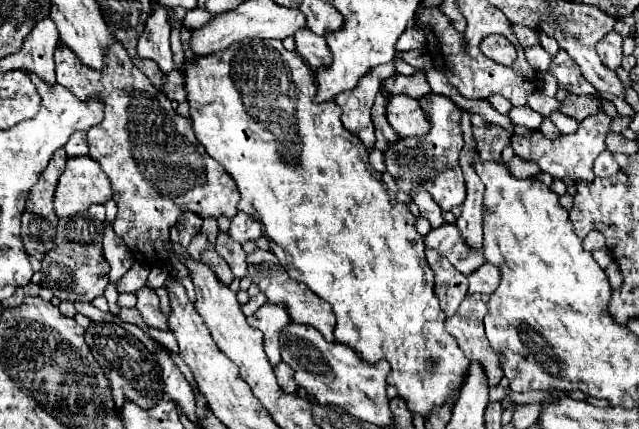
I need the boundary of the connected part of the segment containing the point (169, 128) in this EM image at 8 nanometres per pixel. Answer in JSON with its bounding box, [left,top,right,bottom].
[54,41,240,267]

